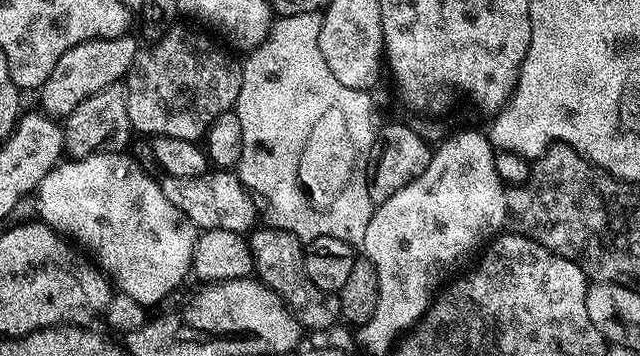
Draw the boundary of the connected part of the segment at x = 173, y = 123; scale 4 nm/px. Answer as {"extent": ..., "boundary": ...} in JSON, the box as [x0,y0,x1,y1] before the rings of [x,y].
{"extent":[125,27,243,141],"boundary":[[[168,27],[152,48],[139,51],[125,77],[129,122],[147,138],[172,136],[202,141],[221,114],[234,109],[243,85],[243,66],[219,44],[191,28]]]}

